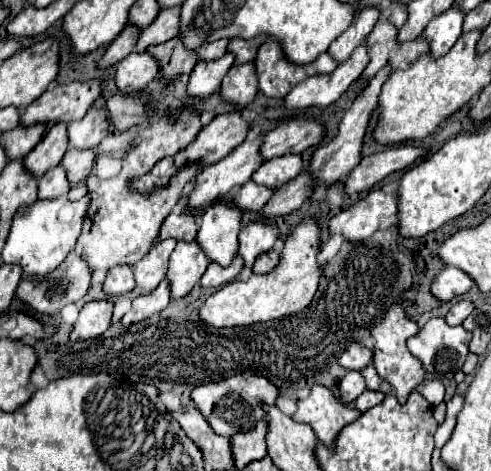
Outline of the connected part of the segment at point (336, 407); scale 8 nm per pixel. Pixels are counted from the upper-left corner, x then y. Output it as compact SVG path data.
M313 385L311 395L297 403L297 413L293 415L297 423L311 425L319 441L331 451L335 449L335 441L341 429L359 417L359 409L349 409L347 405L339 403L337 397L321 385Z

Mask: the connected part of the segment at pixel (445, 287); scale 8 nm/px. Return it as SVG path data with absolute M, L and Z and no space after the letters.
M445 267L435 277L435 281L431 285L431 293L435 293L435 297L441 301L451 301L453 297L465 295L473 285L475 285L475 281L471 277L467 277L467 273L463 273L461 269Z

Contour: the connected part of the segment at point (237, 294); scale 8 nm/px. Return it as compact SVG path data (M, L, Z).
M305 219L295 227L295 231L287 237L281 261L275 271L269 275L251 275L249 281L233 281L213 293L203 307L199 309L201 321L209 327L243 327L259 321L279 319L299 309L307 307L317 291L317 283L321 277L321 267L317 265L319 253L319 227L313 219Z

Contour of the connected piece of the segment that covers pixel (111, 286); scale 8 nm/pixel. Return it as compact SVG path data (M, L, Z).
M121 265L119 269L113 269L107 273L107 279L103 283L103 291L107 295L125 295L135 289L135 279L133 279L133 269L129 265Z

